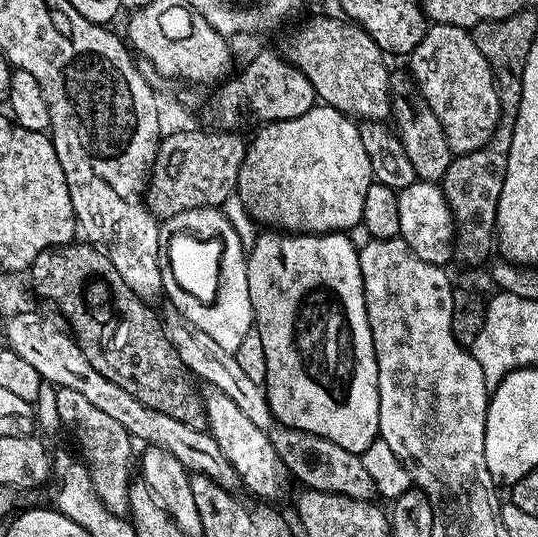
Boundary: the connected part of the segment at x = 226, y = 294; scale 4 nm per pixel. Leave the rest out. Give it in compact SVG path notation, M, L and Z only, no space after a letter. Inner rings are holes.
M195 208L194 210L179 212L173 217L165 219L160 224L158 244L170 244L172 242L172 238L170 238L172 230L188 230L188 238L192 238L194 242L198 242L200 236L204 236L203 241L208 240L208 236L212 232L222 232L226 250L224 250L224 258L222 258L220 266L216 268L216 276L212 279L214 282L212 296L200 298L194 302L190 296L186 296L186 290L182 286L176 288L176 284L172 280L162 280L162 292L166 300L168 296L169 302L173 304L170 304L171 307L189 324L194 325L198 330L203 330L206 334L210 334L210 338L214 338L214 342L218 342L218 346L222 346L222 350L236 352L242 343L242 338L254 327L254 313L250 302L246 249L242 246L234 226L224 217L220 208ZM204 302L206 302L206 306L204 306Z

